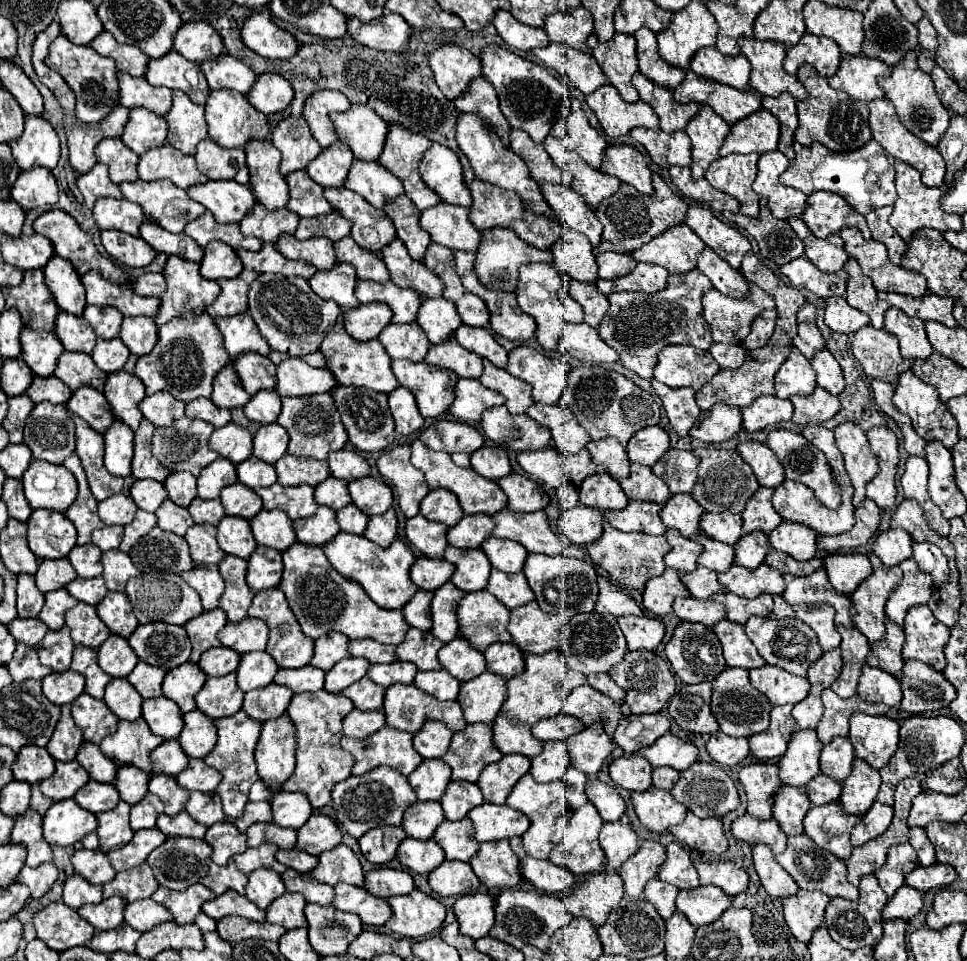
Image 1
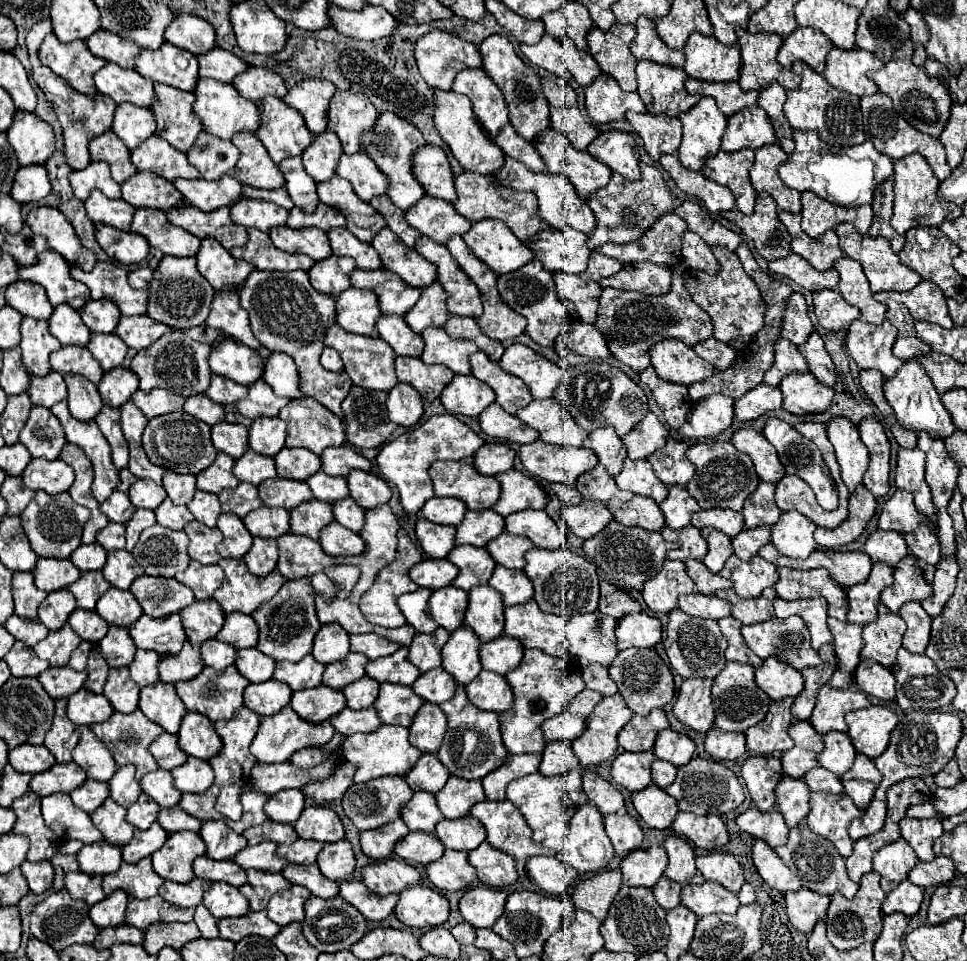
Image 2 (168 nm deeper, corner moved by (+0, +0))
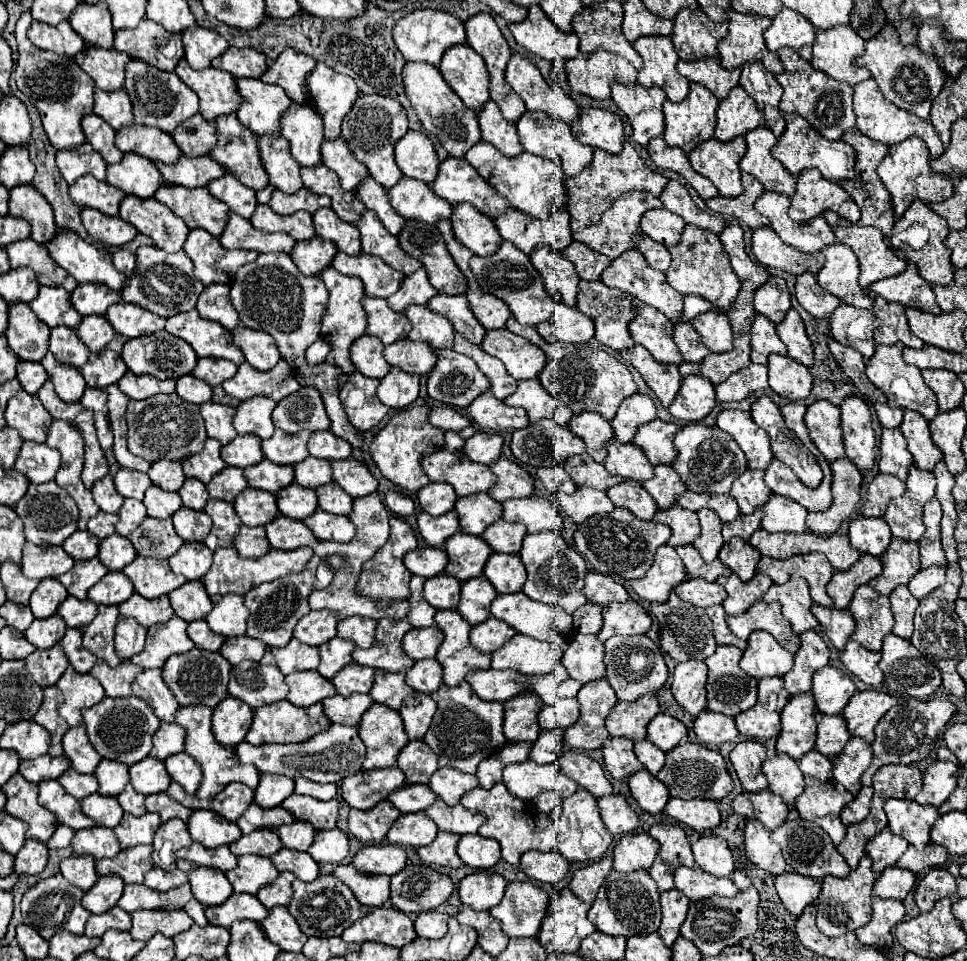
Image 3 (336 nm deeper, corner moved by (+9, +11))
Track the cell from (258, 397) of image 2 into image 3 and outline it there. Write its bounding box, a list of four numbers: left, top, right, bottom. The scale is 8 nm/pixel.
[222,359,300,401]

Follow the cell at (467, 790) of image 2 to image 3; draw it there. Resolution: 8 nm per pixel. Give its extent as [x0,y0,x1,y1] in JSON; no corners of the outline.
[430,769,478,805]

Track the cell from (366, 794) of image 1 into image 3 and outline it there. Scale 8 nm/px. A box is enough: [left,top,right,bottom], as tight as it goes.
[342,767,404,809]

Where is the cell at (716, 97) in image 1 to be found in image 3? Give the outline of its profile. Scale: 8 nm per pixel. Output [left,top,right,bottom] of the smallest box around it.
[678,57,740,99]

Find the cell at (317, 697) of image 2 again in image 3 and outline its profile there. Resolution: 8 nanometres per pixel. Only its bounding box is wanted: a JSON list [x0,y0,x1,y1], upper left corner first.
[286,671,336,707]

